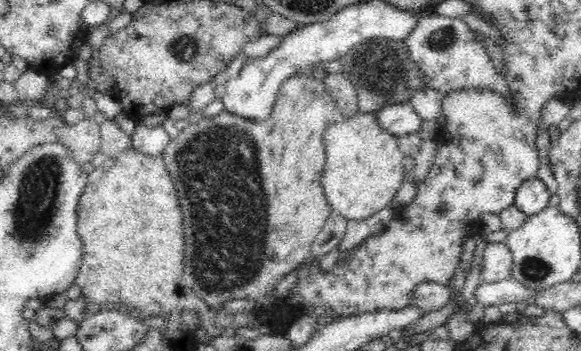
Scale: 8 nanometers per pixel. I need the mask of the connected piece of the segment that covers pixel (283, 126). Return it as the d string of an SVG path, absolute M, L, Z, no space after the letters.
M295 73L288 81L282 84L278 99L268 120L253 122L248 118L241 118L236 114L227 112L224 108L217 116L202 117L198 122L182 124L178 138L170 141L168 146L166 146L162 157L174 181L176 193L180 196L180 206L182 206L182 212L184 212L186 250L184 251L183 280L188 288L192 289L194 294L208 306L220 310L223 302L234 298L247 298L255 300L256 304L253 307L258 309L258 311L267 310L269 306L276 303L277 298L274 295L271 296L271 292L274 284L278 282L278 278L286 276L286 274L302 265L311 253L312 243L331 213L330 204L326 202L326 196L322 189L322 170L324 170L324 162L326 162L326 151L324 151L325 133L329 125L335 122L336 108L338 108L338 105L330 97L330 94L327 94L325 84L319 82L313 76L313 73Z

